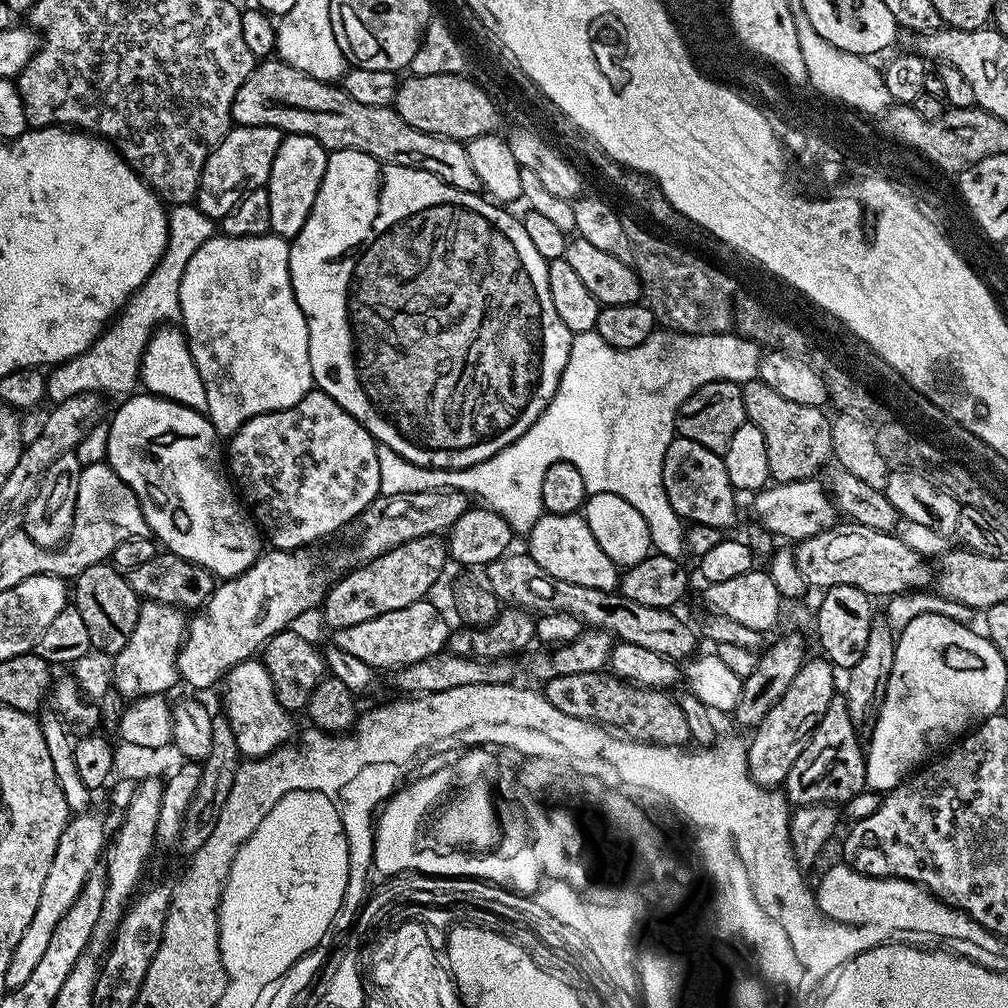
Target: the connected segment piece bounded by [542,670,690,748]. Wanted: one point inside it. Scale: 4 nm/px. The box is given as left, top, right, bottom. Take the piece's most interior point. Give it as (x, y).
(647, 715)

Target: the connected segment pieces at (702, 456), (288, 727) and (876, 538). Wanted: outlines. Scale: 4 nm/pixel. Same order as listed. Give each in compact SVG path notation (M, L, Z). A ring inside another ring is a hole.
M677 435L670 442L662 462L662 486L666 490L666 498L670 498L670 506L674 506L674 510L685 522L728 530L728 527L736 520L736 499L738 496L726 474L723 455L713 452L711 448L702 446L690 438Z
M256 658L242 661L238 666L234 666L228 672L226 677L226 685L227 684L228 684L228 689L226 689L224 692L225 698L228 699L228 709L226 709L226 715L228 717L228 721L232 726L232 729L234 730L234 734L238 738L238 750L240 751L241 757L255 758L258 756L269 756L269 754L272 753L274 749L289 743L289 741L293 739L292 736L293 717L278 702L278 698L276 697L276 691L274 690L274 686L272 685L272 683L270 682L270 674L266 670L266 666L264 665L263 662L261 662L259 659Z
M837 522L826 531L799 541L794 553L802 578L817 590L854 586L870 598L891 598L902 592L925 589L934 578L933 565L931 568L925 557L903 544L899 535L851 522Z

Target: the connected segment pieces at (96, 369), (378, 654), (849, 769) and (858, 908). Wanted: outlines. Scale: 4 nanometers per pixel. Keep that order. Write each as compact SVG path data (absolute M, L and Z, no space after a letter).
M195 203L178 204L168 212L168 246L164 257L156 263L144 285L128 299L128 303L85 352L70 358L65 364L55 365L47 373L49 401L69 400L87 392L124 398L135 389L132 387L138 384L140 361L153 332L161 325L168 326L180 320L180 287L186 262L194 258L194 250L211 238L217 228L217 221L202 214Z
M425 598L410 606L402 606L402 610L390 610L390 614L378 614L378 618L370 618L370 622L358 622L358 626L335 629L335 647L346 654L354 654L354 658L362 658L370 667L383 670L405 668L407 664L422 662L422 658L430 658L434 654L445 651L450 635L450 627L444 616Z
M834 698L826 706L826 714L818 722L805 744L799 760L790 766L786 781L786 796L793 805L830 804L843 805L854 794L865 791L864 762L866 759L862 740L856 737L858 726L850 718L848 703L843 698Z
M843 862L824 872L820 885L815 885L816 904L824 916L843 924L874 923L886 926L893 934L917 932L920 936L937 936L940 942L952 936L967 939L973 948L988 948L988 932L978 922L971 920L963 910L945 904L926 888L911 880L897 880L891 876L867 876L855 872Z

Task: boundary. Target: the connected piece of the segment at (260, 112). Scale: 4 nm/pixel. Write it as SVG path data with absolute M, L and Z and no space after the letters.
M279 58L257 63L250 78L242 82L234 98L232 118L237 125L274 126L284 134L306 134L329 150L369 152L384 164L426 170L463 192L481 191L478 174L474 174L470 154L461 141L414 130L402 122L395 107L362 106L343 87L310 78Z

